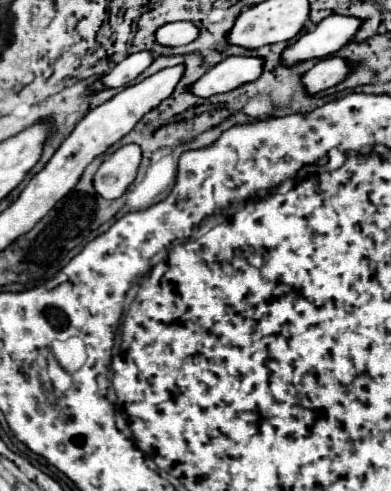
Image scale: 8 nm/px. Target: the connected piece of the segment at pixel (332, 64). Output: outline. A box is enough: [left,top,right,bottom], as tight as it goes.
[301,57,351,95]

